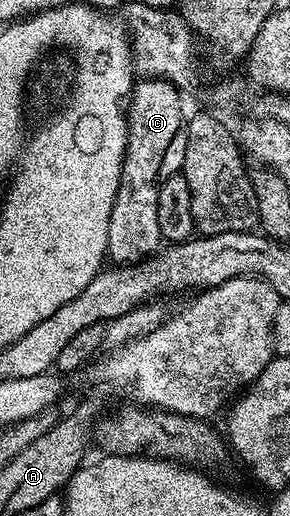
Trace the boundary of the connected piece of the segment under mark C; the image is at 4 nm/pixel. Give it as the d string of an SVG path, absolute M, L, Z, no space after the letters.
M141 79L133 87L132 95L126 104L128 118L128 141L124 151L124 165L120 175L118 194L114 198L114 206L110 210L110 222L106 242L108 243L107 255L112 256L117 265L131 266L148 259L161 247L162 237L158 230L158 190L166 178L181 171L186 158L186 111L180 101L181 89L175 88L168 80Z

